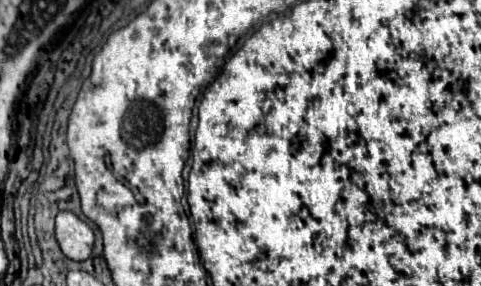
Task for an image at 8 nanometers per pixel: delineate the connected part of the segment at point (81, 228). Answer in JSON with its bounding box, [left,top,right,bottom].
[56,210,94,260]

